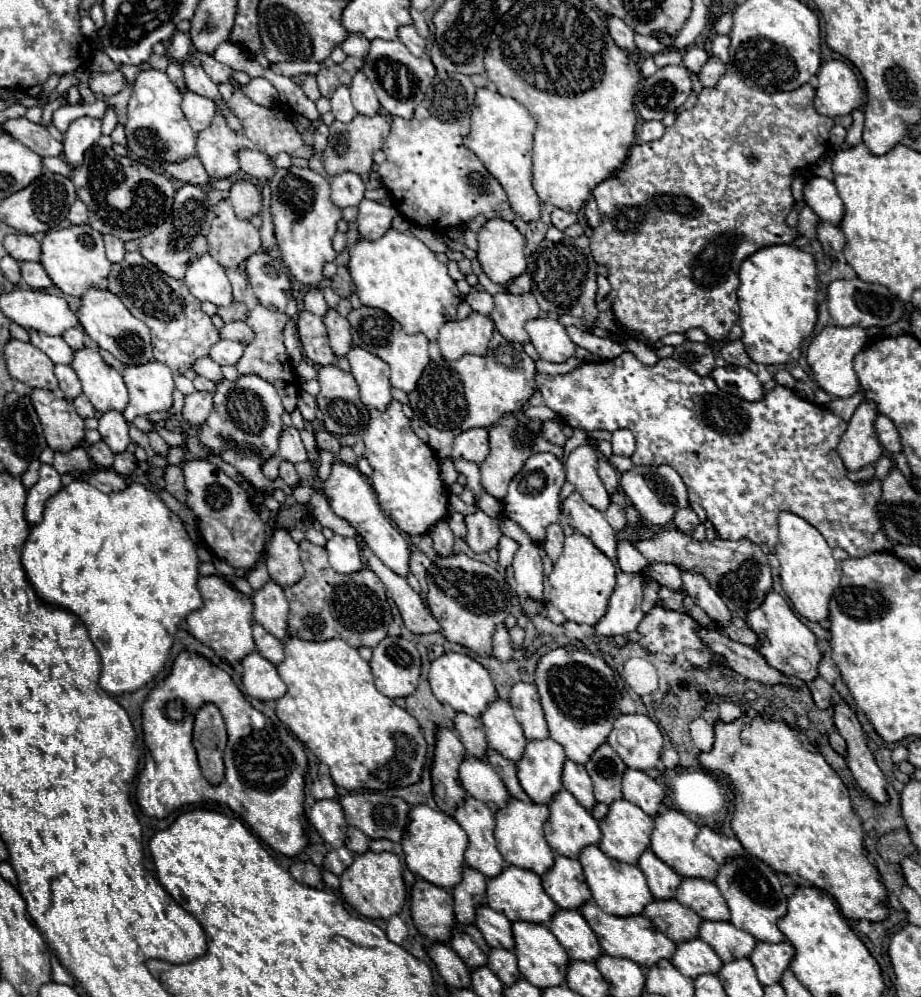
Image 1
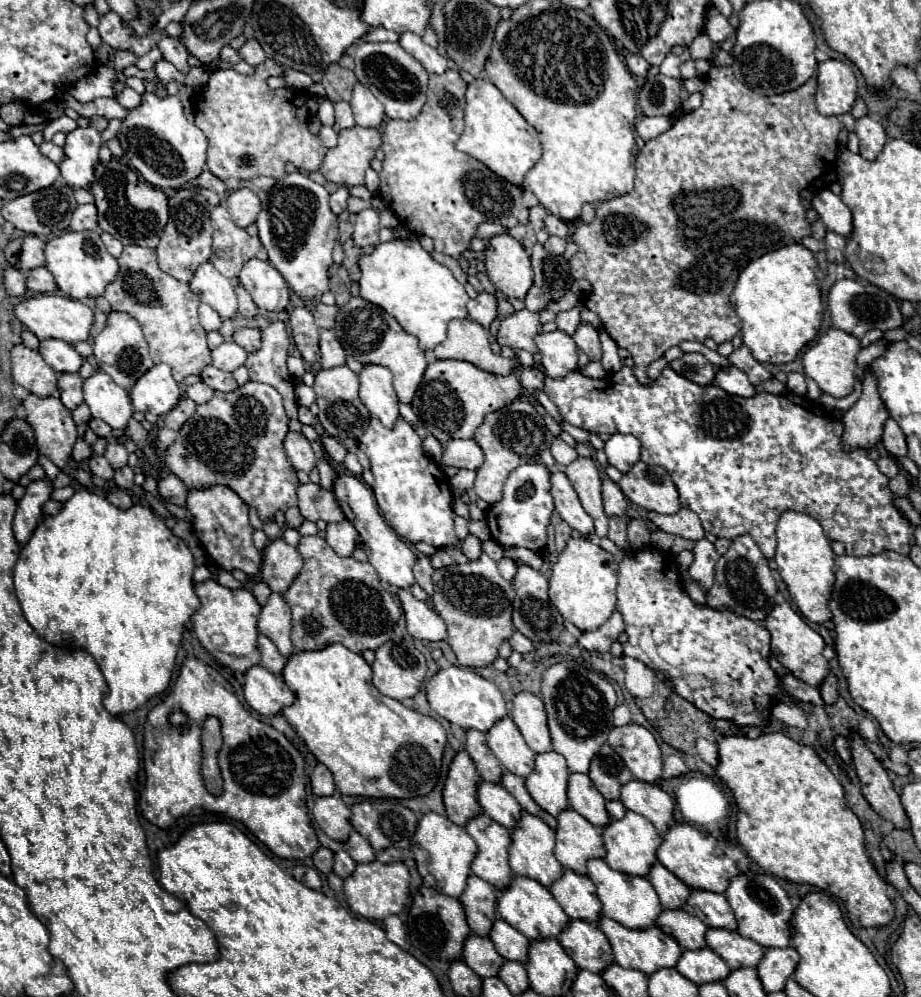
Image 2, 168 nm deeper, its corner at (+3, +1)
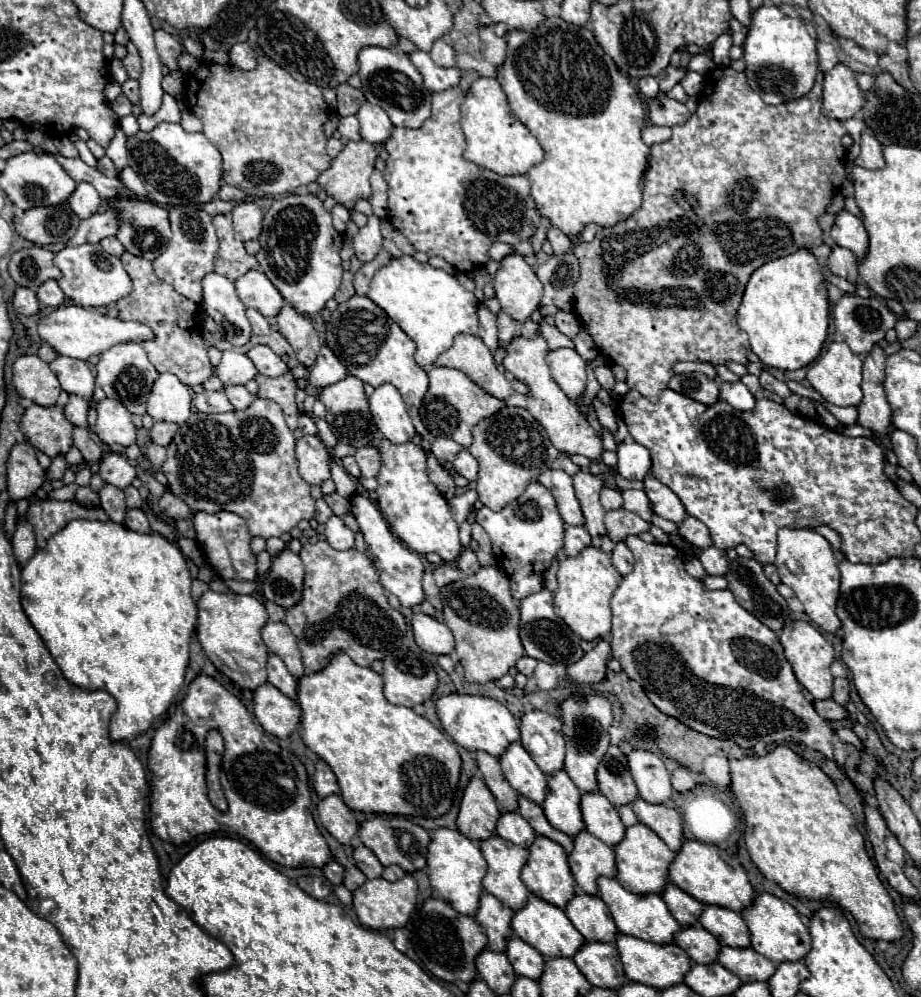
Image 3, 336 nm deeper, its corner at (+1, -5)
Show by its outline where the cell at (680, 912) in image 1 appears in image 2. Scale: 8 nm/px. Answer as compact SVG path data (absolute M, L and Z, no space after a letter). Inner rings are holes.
M662 910L656 918L656 926L668 926L672 930L670 934L674 936L674 940L678 940L684 950L698 950L706 946L704 934L708 926L686 910Z

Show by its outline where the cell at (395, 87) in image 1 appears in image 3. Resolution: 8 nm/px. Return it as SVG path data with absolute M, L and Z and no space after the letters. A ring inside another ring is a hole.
M368 46L358 56L360 70L358 76L362 80L362 94L374 106L380 106L394 126L404 128L420 128L430 118L430 92L420 78L420 72L412 66L408 54L398 52L394 48L378 48Z

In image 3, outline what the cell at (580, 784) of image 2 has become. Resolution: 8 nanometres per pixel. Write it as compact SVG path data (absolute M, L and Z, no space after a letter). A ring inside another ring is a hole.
M598 792L598 794L582 794L582 814L586 822L586 830L596 834L604 844L616 846L620 838L624 838L626 826L622 824L616 808Z

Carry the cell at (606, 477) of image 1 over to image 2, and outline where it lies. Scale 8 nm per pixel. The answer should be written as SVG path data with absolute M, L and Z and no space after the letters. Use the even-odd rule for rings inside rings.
M610 478L602 480L602 498L604 498L604 512L608 516L622 516L626 520L626 508L628 508L628 500L622 494L620 486L616 482L612 482Z

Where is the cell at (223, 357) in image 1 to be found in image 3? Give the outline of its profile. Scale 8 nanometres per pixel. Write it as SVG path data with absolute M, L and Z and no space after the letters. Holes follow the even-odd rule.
M236 350L222 352L222 360L218 364L218 378L222 380L224 386L246 384L252 378L256 378L256 374L258 370L246 354L240 354Z

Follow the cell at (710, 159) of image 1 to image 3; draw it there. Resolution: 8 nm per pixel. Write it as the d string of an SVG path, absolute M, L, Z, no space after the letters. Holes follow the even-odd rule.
M730 66L716 68L708 76L708 90L700 96L698 108L692 114L692 118L682 126L674 126L670 140L652 146L648 170L644 176L642 208L634 212L628 220L616 224L614 228L600 228L590 244L580 242L574 246L574 254L580 260L580 280L574 286L574 314L580 318L584 330L594 338L596 348L602 350L612 362L620 364L626 370L628 386L632 390L638 390L650 402L658 402L660 394L666 390L668 380L674 376L672 368L676 362L710 362L714 366L718 364L726 366L726 362L748 364L748 352L750 352L748 334L744 334L736 324L736 312L742 302L742 294L748 278L756 268L760 268L770 260L794 254L800 248L810 250L822 244L822 230L818 218L826 212L826 206L832 202L834 192L842 186L846 178L844 172L846 150L840 144L840 138L846 134L846 128L842 126L840 120L826 118L822 114L822 78L824 76L820 72L816 76L814 88L806 96L780 106L770 106L748 86L744 72L736 72ZM618 290L626 292L624 300L618 298Z

